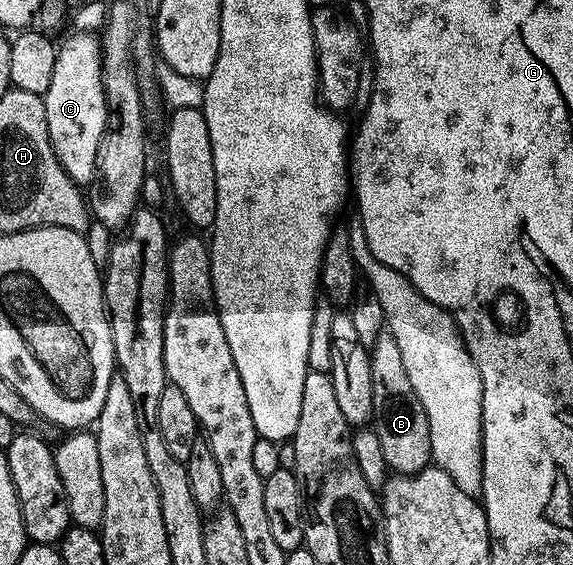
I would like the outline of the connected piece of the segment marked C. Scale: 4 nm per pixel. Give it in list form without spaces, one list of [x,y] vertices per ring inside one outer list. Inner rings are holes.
[[[75,31],[75,36],[57,45],[56,70],[52,70],[52,86],[46,95],[48,138],[56,158],[75,184],[95,183],[98,171],[100,138],[106,129],[106,95],[102,81],[102,46],[93,31]]]

